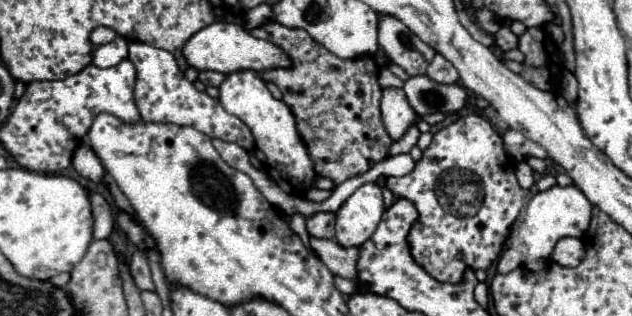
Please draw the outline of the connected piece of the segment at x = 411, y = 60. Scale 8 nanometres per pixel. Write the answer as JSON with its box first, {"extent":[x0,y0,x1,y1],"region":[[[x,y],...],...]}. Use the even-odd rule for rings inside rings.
{"extent":[378,16,436,76],"region":[[[382,16],[378,26],[378,44],[408,76],[426,74],[436,50],[424,44],[416,34],[412,34],[400,20],[392,16]]]}

